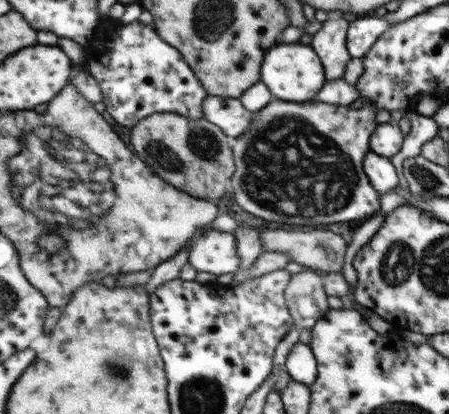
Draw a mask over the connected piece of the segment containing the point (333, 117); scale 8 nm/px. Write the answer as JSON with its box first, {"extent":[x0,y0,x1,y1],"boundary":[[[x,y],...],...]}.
{"extent":[228,98,380,224],"boundary":[[[272,98],[264,107],[262,107],[256,113],[253,113],[250,125],[246,128],[245,132],[241,133],[238,137],[235,137],[230,141],[230,149],[232,152],[232,159],[234,160],[234,171],[230,176],[228,183],[228,190],[233,192],[233,201],[241,210],[249,212],[256,218],[262,218],[269,222],[277,224],[333,224],[333,222],[347,222],[347,220],[359,220],[359,218],[365,218],[373,212],[377,212],[379,209],[379,196],[380,194],[375,190],[370,182],[370,179],[366,177],[364,170],[361,170],[361,160],[363,154],[370,149],[370,137],[373,136],[371,132],[374,132],[375,112],[374,108],[364,105],[335,105],[324,102],[311,102],[306,101],[303,103],[294,103],[293,101],[282,101]]]}

